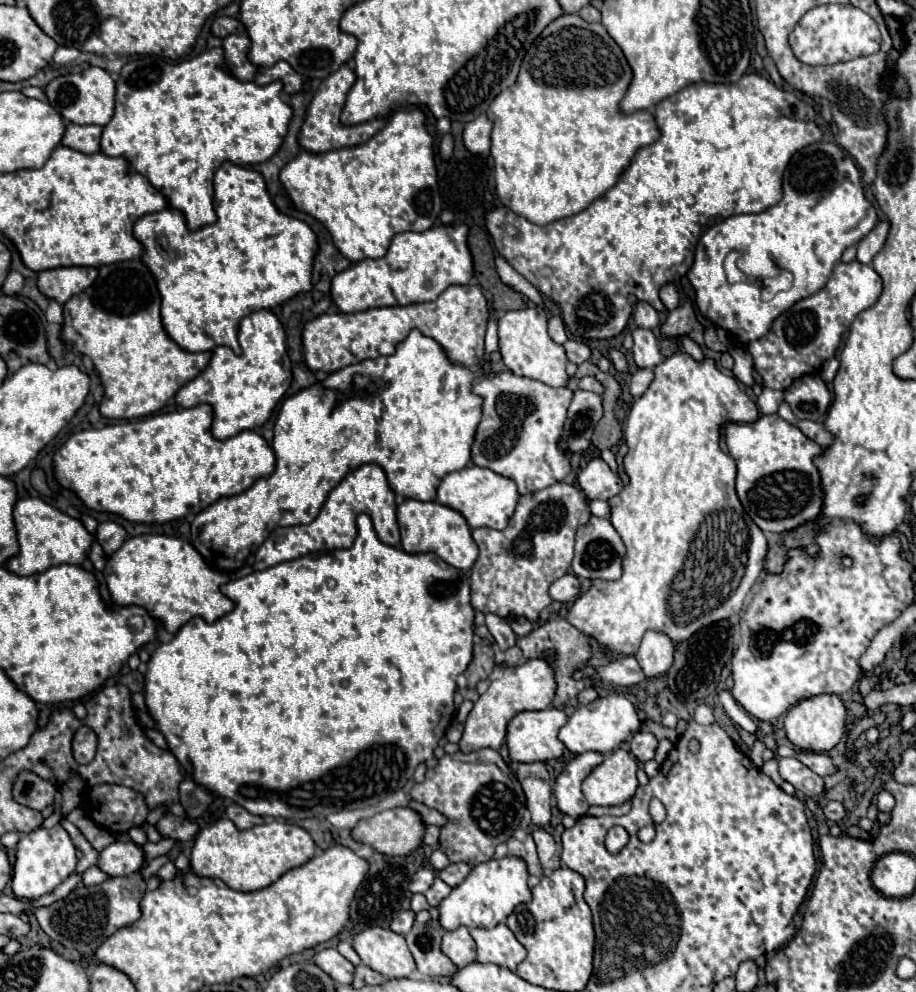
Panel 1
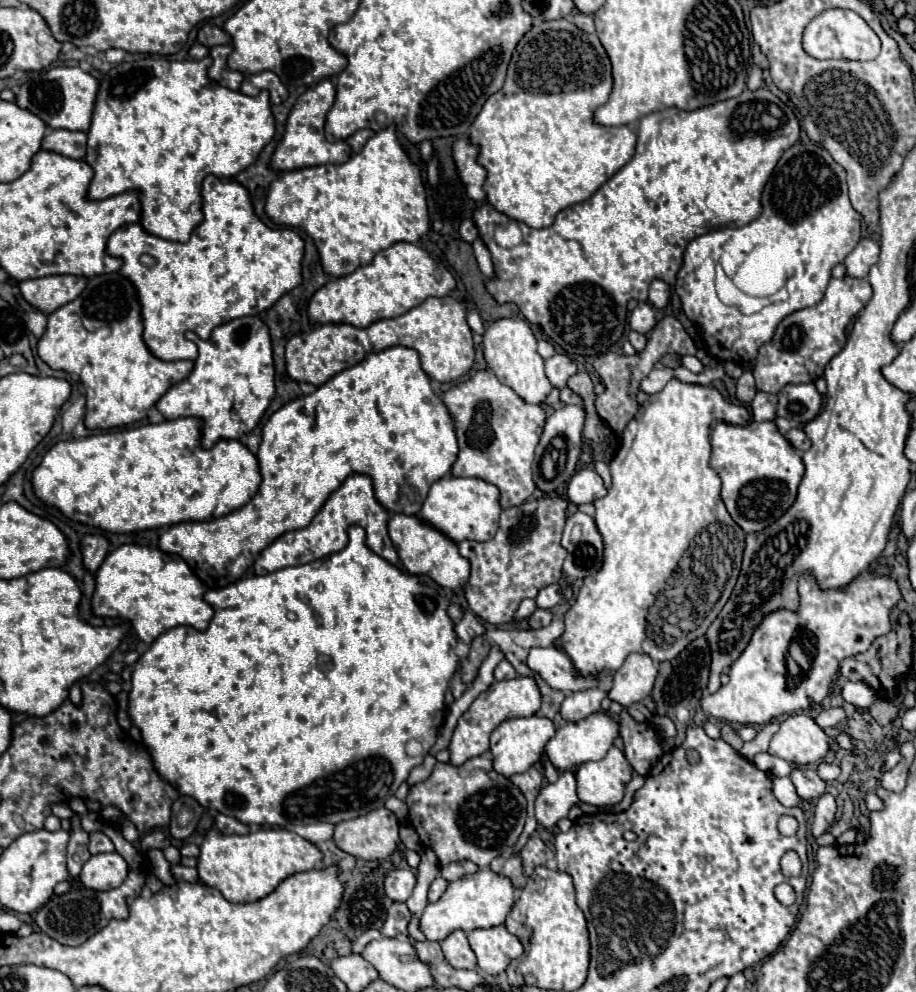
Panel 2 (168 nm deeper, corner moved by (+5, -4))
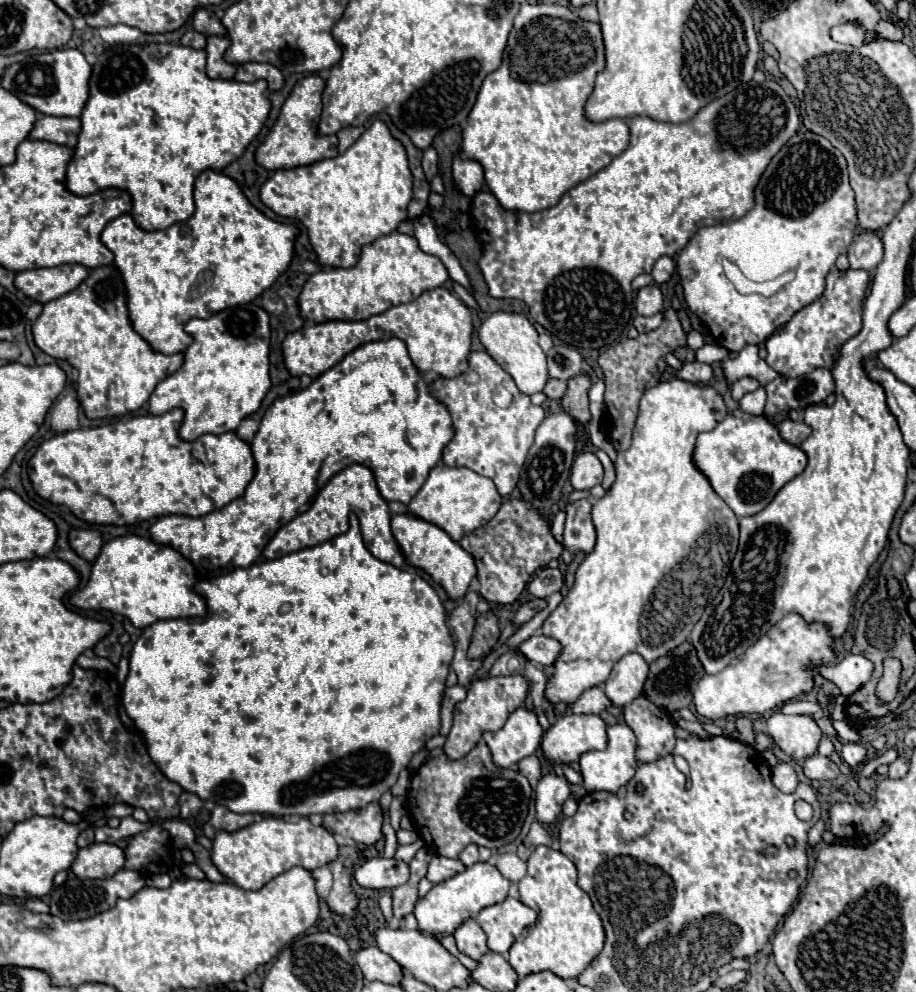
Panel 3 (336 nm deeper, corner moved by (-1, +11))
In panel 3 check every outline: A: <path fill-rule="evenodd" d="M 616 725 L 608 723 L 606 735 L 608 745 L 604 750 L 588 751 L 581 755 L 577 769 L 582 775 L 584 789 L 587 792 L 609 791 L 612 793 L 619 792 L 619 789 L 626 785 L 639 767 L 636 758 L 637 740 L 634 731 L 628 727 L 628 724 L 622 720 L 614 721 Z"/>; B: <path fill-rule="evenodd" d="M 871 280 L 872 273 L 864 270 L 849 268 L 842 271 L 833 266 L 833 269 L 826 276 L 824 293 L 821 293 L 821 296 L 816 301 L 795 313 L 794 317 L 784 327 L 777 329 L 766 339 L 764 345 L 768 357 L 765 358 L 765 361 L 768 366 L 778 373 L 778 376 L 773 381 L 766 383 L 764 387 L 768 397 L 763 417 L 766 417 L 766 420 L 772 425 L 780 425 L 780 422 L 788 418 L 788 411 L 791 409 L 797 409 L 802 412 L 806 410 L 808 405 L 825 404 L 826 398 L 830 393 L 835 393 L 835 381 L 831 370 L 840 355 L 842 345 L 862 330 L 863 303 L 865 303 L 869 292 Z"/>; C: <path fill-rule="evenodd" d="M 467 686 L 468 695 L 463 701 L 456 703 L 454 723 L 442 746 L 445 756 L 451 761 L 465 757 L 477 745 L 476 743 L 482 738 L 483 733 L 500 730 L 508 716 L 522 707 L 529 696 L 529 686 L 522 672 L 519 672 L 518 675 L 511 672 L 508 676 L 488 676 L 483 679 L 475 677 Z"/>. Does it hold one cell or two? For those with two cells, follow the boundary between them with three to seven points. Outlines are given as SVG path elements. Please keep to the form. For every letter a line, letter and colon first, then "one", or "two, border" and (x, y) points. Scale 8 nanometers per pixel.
A: one
B: two, border (830, 370), (818, 367), (799, 376), (778, 375)
C: one

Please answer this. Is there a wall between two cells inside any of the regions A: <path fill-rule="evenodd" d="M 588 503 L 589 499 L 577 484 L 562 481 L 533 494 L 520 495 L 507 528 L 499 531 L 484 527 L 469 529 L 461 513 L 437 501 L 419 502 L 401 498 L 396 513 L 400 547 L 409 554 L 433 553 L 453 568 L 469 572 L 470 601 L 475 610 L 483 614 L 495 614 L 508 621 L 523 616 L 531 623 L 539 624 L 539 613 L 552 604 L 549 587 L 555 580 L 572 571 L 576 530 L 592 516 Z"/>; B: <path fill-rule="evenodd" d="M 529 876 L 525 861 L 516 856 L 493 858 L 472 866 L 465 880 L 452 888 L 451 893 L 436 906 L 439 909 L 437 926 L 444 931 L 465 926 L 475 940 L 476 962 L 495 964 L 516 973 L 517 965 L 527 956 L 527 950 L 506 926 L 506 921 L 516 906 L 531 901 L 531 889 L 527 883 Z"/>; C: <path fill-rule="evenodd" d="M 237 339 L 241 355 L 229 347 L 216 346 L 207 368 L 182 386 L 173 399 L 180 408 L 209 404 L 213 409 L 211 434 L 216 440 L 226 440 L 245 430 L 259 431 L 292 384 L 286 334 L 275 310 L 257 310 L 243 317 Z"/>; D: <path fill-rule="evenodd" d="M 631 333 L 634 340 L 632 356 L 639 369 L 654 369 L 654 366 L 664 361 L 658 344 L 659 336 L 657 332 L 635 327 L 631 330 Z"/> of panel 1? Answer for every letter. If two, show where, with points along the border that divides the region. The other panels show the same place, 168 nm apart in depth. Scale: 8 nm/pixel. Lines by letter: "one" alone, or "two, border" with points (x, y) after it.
A: two, border (471, 529), (471, 537), (478, 548), (478, 554), (469, 571)
B: two, border (505, 923), (497, 923), (493, 927), (475, 926), (470, 929)
C: one
D: one

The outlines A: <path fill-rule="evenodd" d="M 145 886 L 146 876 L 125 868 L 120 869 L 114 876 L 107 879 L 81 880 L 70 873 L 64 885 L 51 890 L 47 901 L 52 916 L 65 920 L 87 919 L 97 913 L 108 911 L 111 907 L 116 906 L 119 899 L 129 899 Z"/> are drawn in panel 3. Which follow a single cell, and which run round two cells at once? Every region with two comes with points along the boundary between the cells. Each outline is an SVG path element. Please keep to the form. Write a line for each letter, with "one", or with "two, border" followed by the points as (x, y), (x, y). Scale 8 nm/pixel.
A: one

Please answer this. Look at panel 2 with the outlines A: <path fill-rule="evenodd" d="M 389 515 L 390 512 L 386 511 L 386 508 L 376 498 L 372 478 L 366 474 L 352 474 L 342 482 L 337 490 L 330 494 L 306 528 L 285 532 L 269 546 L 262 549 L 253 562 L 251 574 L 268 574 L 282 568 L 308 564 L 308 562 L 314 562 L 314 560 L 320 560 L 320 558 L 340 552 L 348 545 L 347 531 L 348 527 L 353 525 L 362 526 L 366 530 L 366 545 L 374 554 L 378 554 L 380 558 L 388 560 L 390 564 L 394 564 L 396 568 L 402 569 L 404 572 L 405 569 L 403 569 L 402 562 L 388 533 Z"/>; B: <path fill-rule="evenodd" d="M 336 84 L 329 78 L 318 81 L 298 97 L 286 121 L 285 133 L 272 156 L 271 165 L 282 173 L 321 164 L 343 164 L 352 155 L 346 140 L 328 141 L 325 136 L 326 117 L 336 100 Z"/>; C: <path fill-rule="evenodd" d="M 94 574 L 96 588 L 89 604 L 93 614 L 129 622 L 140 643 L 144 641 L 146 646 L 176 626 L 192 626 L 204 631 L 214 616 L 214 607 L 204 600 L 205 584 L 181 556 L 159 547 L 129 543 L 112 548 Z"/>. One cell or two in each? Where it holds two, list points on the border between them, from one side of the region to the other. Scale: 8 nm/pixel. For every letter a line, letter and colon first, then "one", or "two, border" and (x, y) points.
A: one
B: one
C: one

